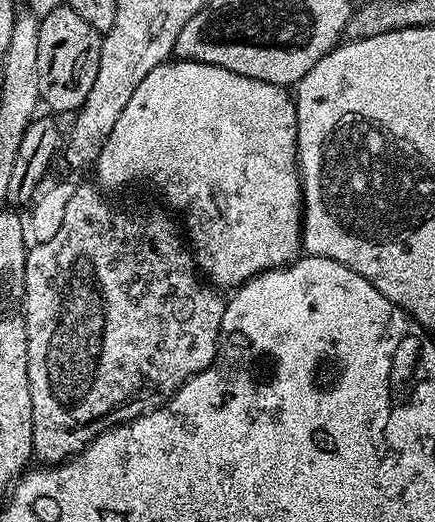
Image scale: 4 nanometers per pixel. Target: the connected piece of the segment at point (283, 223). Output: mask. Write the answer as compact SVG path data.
M171 59L163 65L152 67L152 71L144 75L140 87L132 91L132 99L128 99L128 107L124 107L120 119L116 119L116 127L112 127L100 151L96 162L97 184L106 191L122 189L133 181L139 181L142 185L155 185L166 196L167 203L171 205L169 208L175 214L178 212L182 216L181 224L184 226L189 248L194 255L194 264L203 274L206 272L211 277L207 278L215 286L237 287L245 284L246 281L251 281L258 273L267 273L269 269L281 269L282 266L297 261L300 256L304 212L302 178L298 171L298 106L295 98L291 94L289 97L286 93L289 92L281 85L264 83L260 79L248 79L244 75L236 75L236 71L228 71L224 67L216 67L199 61Z

